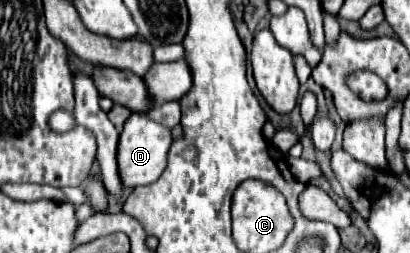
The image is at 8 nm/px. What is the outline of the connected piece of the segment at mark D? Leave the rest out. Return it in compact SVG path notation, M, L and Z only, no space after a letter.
M132 113L124 123L124 131L118 141L118 169L122 171L122 183L126 183L126 187L156 183L166 169L170 145L172 133L166 125L156 123L146 113Z

